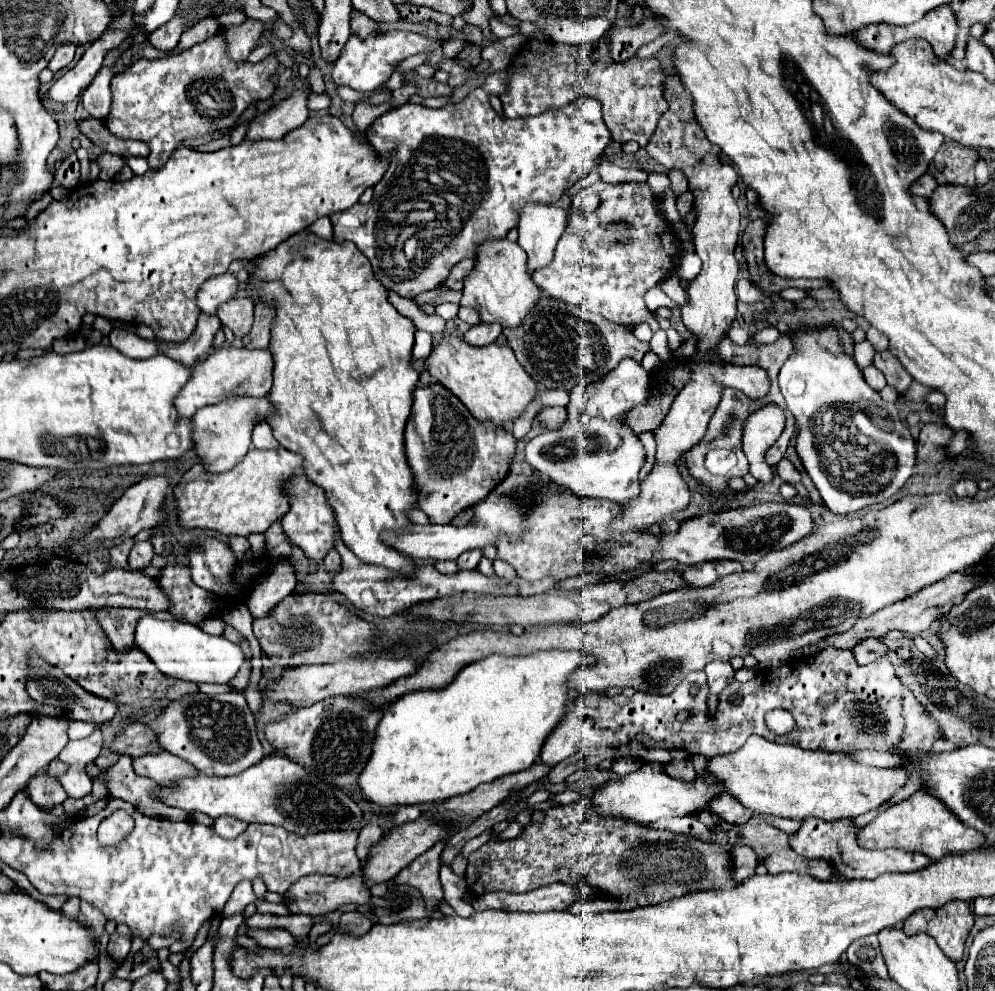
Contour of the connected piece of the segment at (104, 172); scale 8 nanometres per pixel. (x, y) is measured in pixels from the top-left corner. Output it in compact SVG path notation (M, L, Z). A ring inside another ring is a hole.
M103 152L103 154L97 156L97 164L99 164L99 168L101 168L99 178L101 178L101 180L111 180L111 178L115 178L115 174L117 174L121 168L127 166L127 160L121 158L121 156Z

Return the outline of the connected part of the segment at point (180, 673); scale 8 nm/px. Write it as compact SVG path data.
M143 616L135 628L135 644L151 656L155 666L169 678L187 680L187 682L211 682L211 684L229 684L241 664L245 662L245 654L241 646L229 642L225 636L211 636L203 632L199 626L171 620L155 620L151 616Z

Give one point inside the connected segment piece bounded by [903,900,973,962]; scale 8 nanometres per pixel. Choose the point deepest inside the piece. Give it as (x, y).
(949, 925)

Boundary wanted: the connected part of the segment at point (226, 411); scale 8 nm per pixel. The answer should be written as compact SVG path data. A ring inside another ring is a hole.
M231 396L231 400L223 400L219 404L201 408L193 416L195 428L195 452L211 470L227 470L239 464L247 450L251 448L251 432L259 422L265 422L273 414L273 404L267 396L249 398L249 396Z

